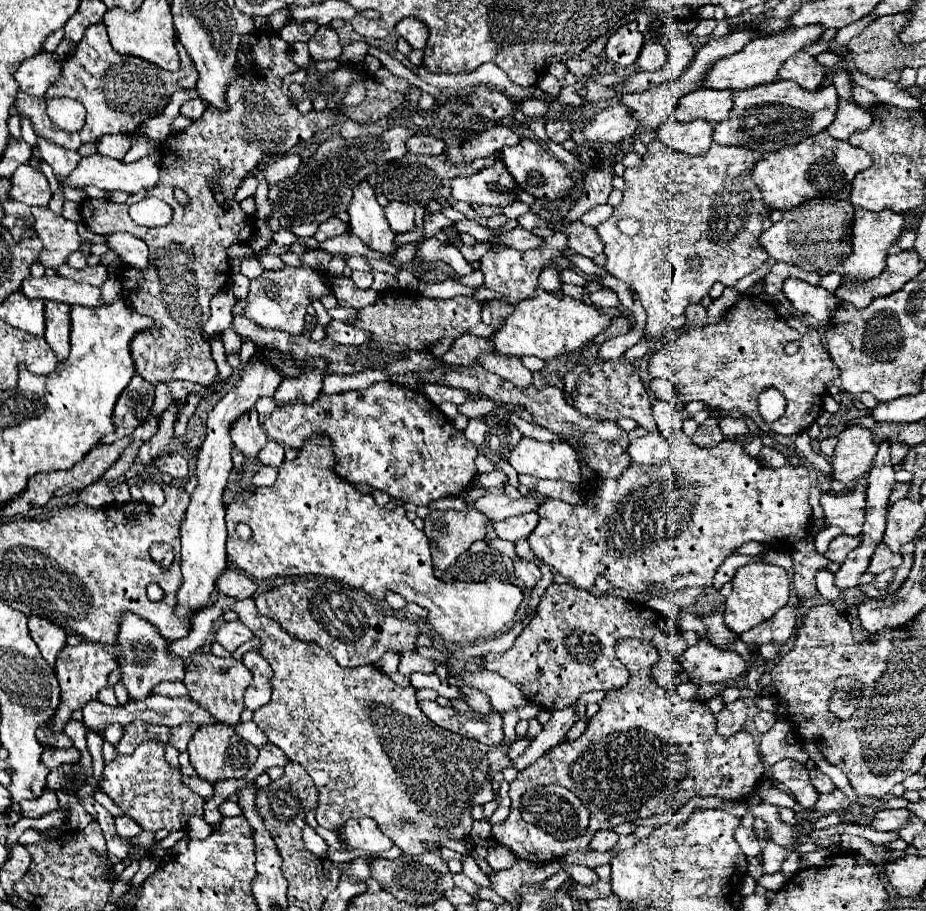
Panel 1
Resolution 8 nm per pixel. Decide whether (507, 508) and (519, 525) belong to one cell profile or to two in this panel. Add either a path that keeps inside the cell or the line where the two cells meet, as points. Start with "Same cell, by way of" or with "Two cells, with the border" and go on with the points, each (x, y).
Two cells, with the border (494, 523), (513, 518), (514, 516), (521, 516), (522, 514), (529, 514), (530, 512), (538, 511)

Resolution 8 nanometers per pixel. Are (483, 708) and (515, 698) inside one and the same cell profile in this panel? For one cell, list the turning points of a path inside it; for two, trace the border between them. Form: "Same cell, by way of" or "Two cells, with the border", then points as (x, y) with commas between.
Two cells, with the border (460, 686), (475, 688), (475, 691), (486, 693), (490, 697), (492, 706), (495, 708), (496, 712)

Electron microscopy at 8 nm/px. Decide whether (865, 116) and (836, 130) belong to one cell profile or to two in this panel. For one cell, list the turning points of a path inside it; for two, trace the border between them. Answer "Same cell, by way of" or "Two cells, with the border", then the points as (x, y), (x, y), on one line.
Same cell, by way of (851, 126)

